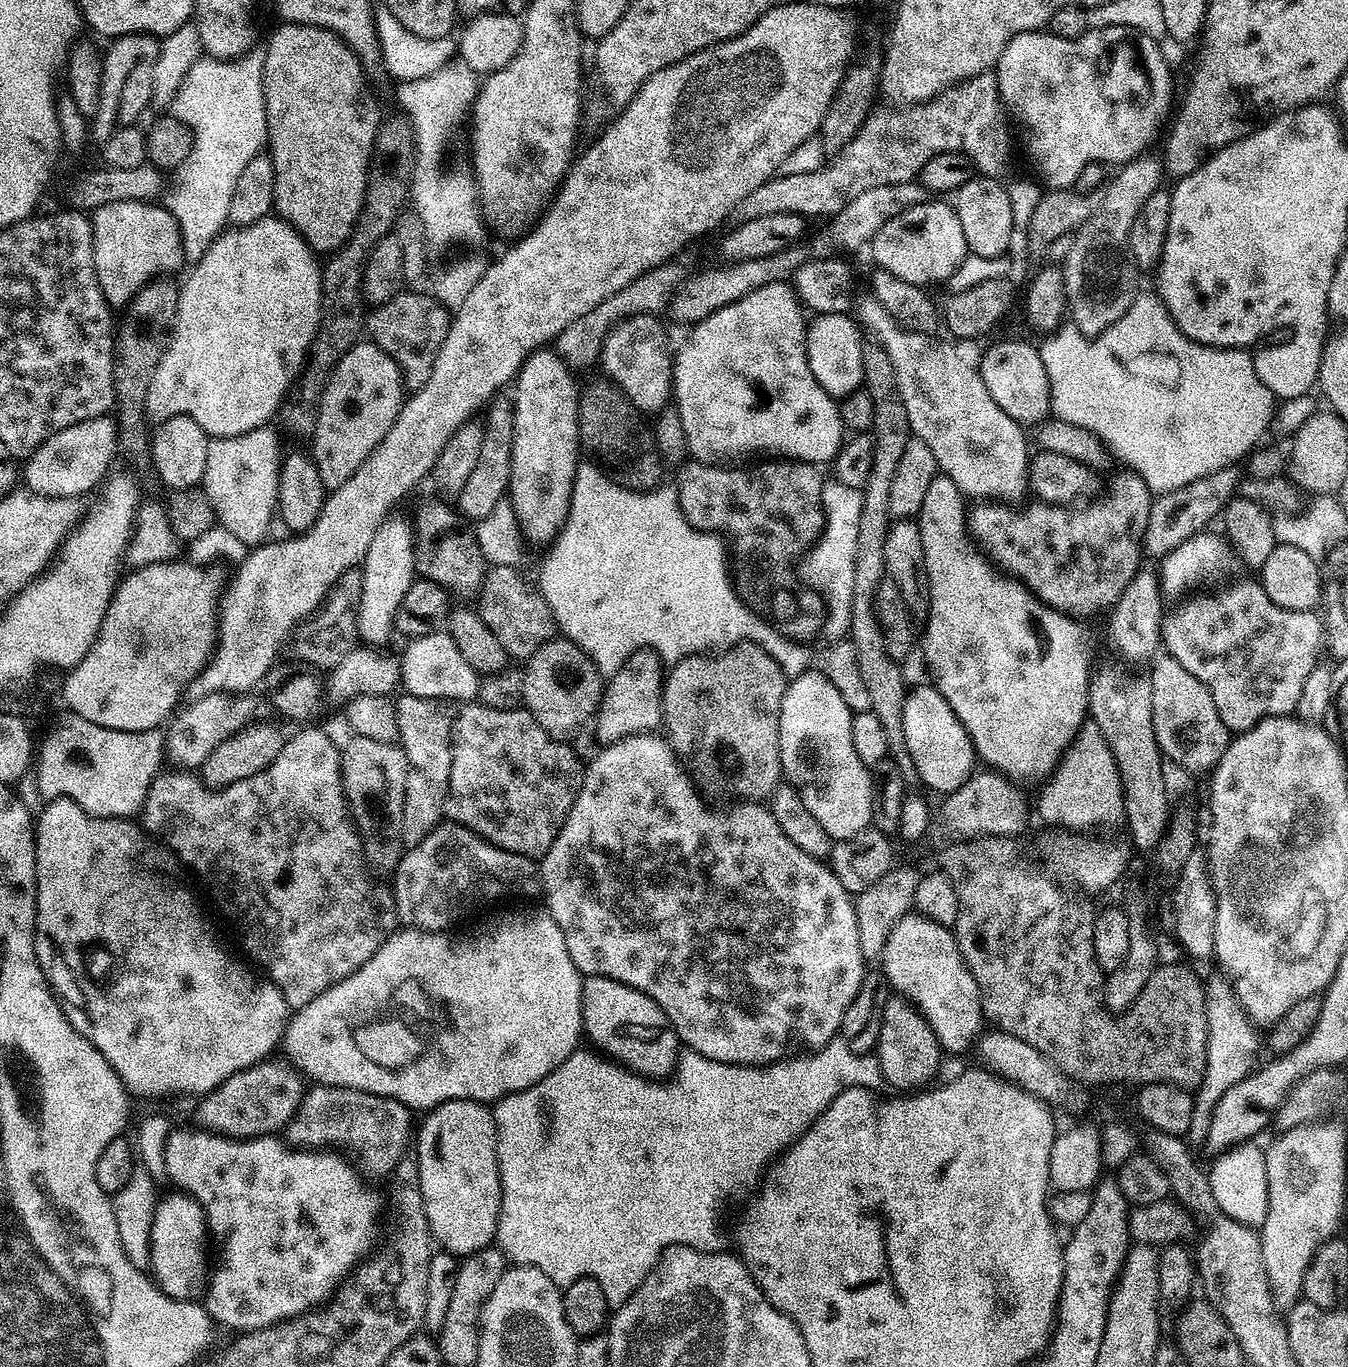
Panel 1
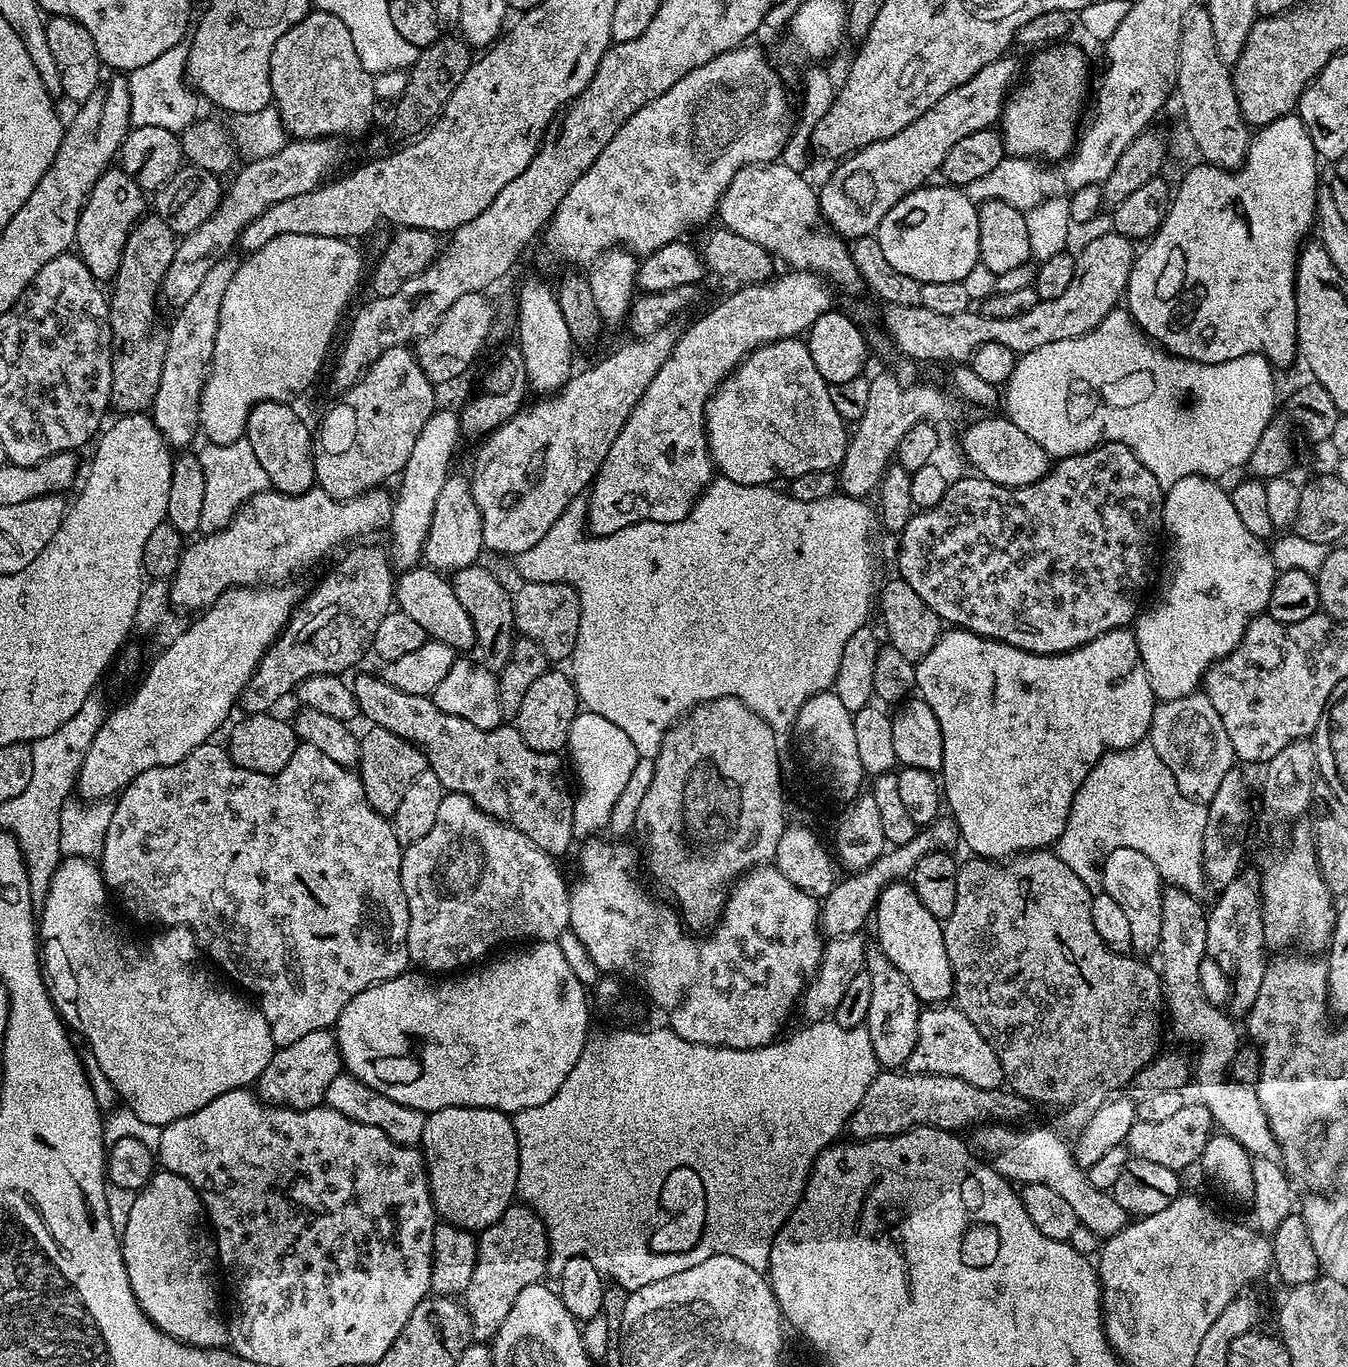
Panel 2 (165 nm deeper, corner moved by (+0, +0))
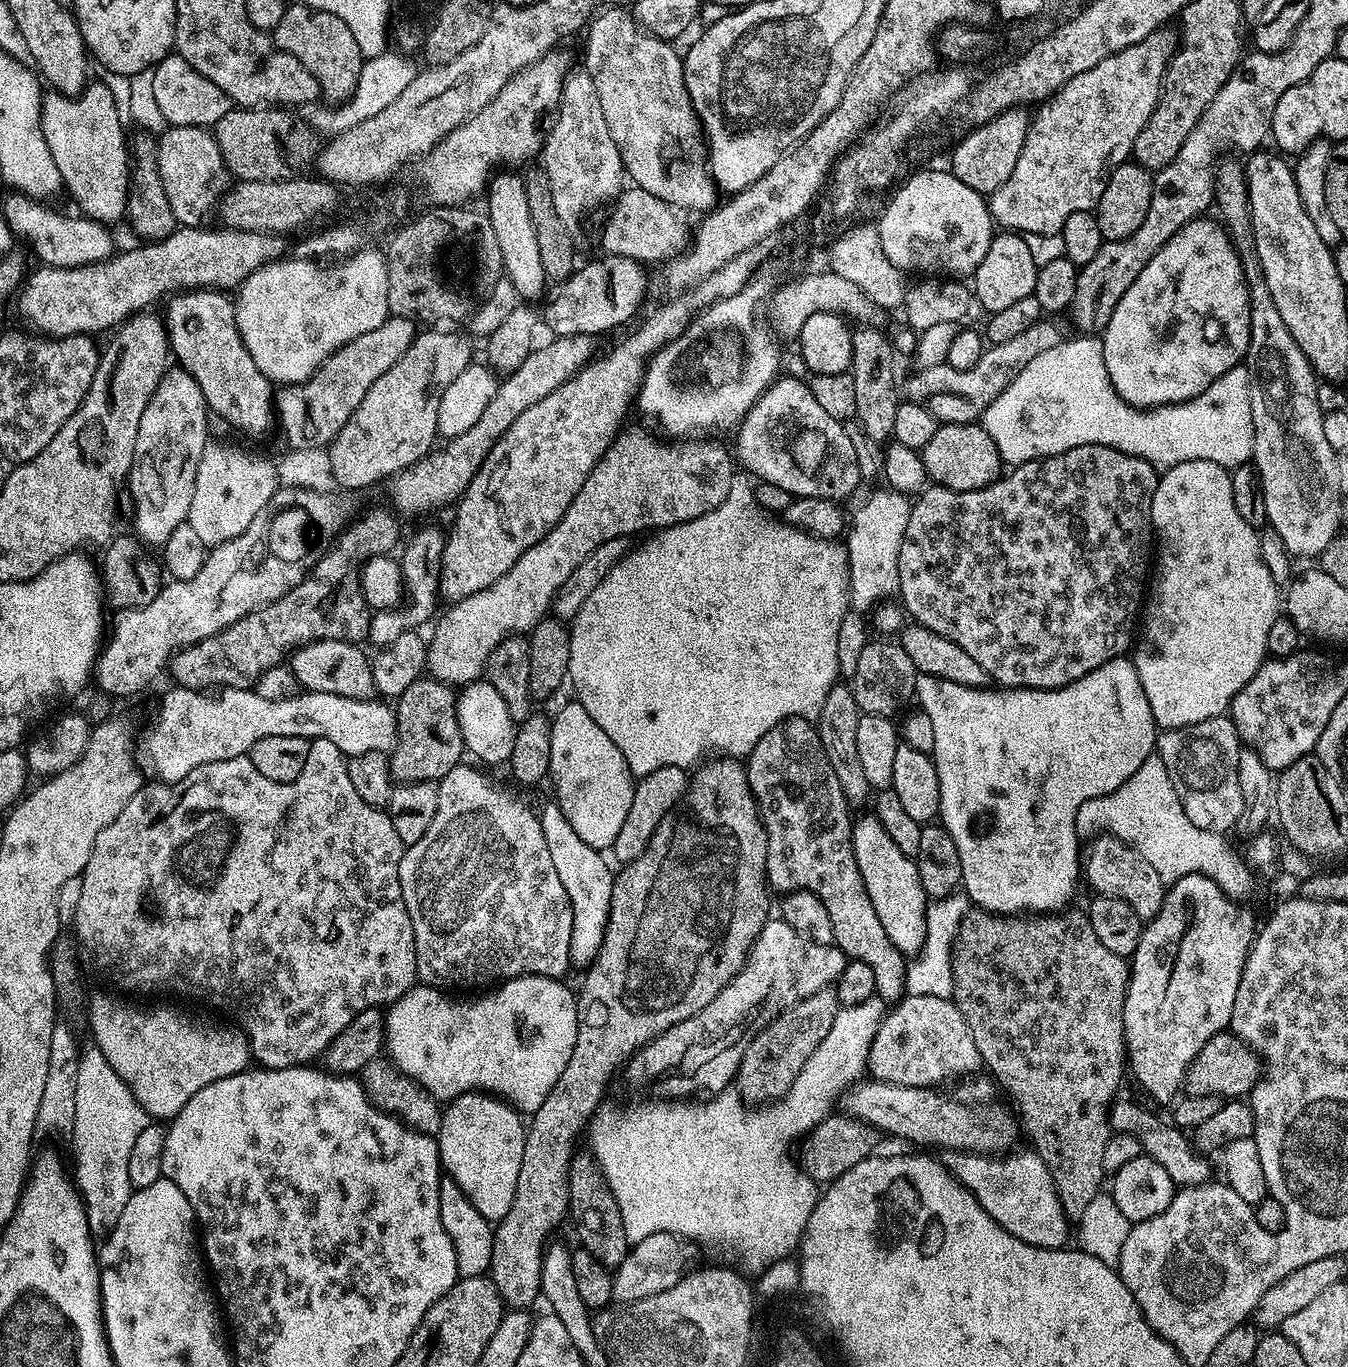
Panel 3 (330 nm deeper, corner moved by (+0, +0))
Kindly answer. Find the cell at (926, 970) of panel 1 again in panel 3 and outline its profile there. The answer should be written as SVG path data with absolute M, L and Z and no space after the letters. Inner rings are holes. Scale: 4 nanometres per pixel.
M868 814L861 820L859 817L853 823L852 845L858 874L862 874L866 894L870 894L870 902L874 902L874 910L886 935L905 957L915 956L924 949L926 942L926 910L930 903L929 896L922 890L922 878L918 878L915 859L898 850L890 834L886 834L886 826L882 826L874 814Z

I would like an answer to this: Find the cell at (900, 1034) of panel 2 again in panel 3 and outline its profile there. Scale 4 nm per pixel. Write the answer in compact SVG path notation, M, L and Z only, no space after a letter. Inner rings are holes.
M791 716L788 720L778 722L778 726L766 730L766 734L762 734L762 738L758 738L754 750L746 758L746 767L748 769L750 790L756 796L756 803L760 806L760 821L763 822L766 830L766 874L768 875L769 889L773 893L780 892L779 894L789 892L812 892L815 894L826 906L826 914L830 914L830 922L834 926L835 947L842 949L849 960L866 962L866 966L870 966L870 970L874 970L876 995L882 997L886 1002L899 1001L905 995L908 983L908 960L904 953L898 950L898 946L894 946L894 942L890 942L890 938L886 935L886 930L882 927L882 922L874 910L874 902L870 902L870 894L866 894L862 874L858 874L858 862L854 858L854 846L852 845L854 816L848 813L850 805L844 796L842 782L838 782L838 774L834 774L834 766L830 766L829 760L826 759L826 750L822 750L822 742L820 741L820 735L816 732L815 723L811 720L803 720L800 716Z

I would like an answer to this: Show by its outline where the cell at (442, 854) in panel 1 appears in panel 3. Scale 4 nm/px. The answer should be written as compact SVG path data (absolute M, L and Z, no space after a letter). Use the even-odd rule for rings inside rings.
M468 762L457 764L454 770L450 770L450 774L446 774L438 781L438 814L434 814L434 822L430 822L426 834L422 834L422 838L418 838L418 842L407 845L404 849L404 857L400 863L400 881L402 882L402 898L406 902L406 910L410 914L410 922L414 926L414 938L416 939L416 979L421 985L429 988L439 988L441 990L456 990L452 988L476 988L479 984L488 984L484 986L496 986L506 980L512 980L515 976L554 976L557 978L567 977L570 971L570 940L571 927L574 926L574 918L571 912L571 902L567 898L566 889L562 886L561 879L558 878L557 871L554 870L553 859L550 858L550 849L546 846L546 837L542 832L540 825L540 817L535 811L531 812L526 805L520 800L515 800L508 792L503 792L498 785L492 780L487 780L479 767L471 768Z

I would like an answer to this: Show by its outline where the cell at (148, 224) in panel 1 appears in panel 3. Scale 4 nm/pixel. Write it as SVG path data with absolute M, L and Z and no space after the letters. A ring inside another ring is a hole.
M89 83L78 96L64 96L55 90L49 91L44 98L40 125L42 134L46 134L46 144L54 162L58 165L58 174L64 179L66 192L76 199L79 211L85 217L99 220L112 226L115 220L124 220L128 211L128 186L130 183L130 144L124 140L124 124L120 121L122 108L116 105L116 96L104 84Z

